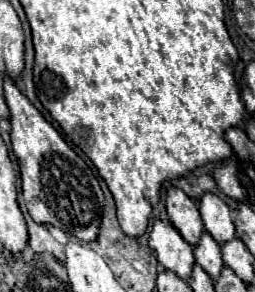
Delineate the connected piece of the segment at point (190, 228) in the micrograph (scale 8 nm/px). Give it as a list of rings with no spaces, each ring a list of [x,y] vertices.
[[[169,187],[167,189],[167,213],[169,221],[173,227],[183,235],[183,239],[191,245],[197,245],[197,239],[203,231],[203,221],[197,209],[197,203],[185,195],[183,189],[179,187]]]

